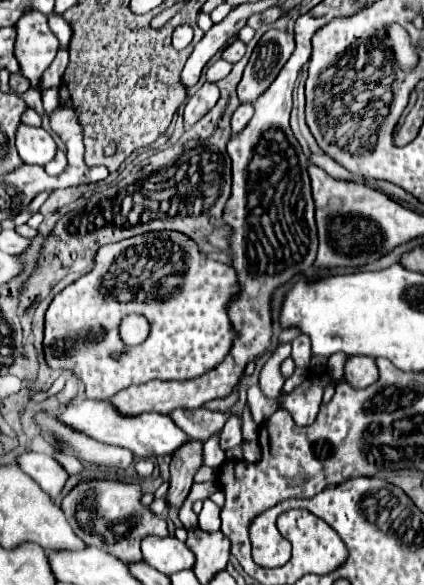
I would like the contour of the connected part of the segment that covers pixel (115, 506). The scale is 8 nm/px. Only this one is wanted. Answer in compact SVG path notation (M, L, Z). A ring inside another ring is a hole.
M83 480L61 502L61 510L69 520L73 532L87 544L97 546L121 562L139 562L139 542L145 534L167 536L167 522L157 518L151 508L141 502L141 484L125 484L119 480Z

